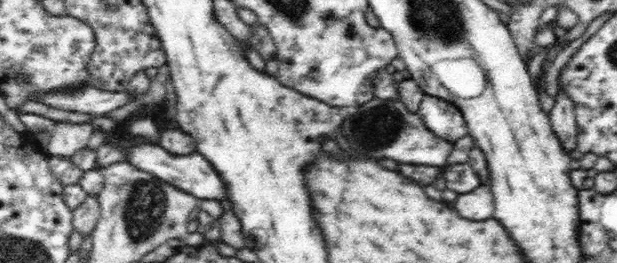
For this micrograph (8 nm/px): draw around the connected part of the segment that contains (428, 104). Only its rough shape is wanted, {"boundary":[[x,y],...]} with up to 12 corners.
{"boundary":[[424,94],[427,129],[453,144],[468,134],[453,103]]}

